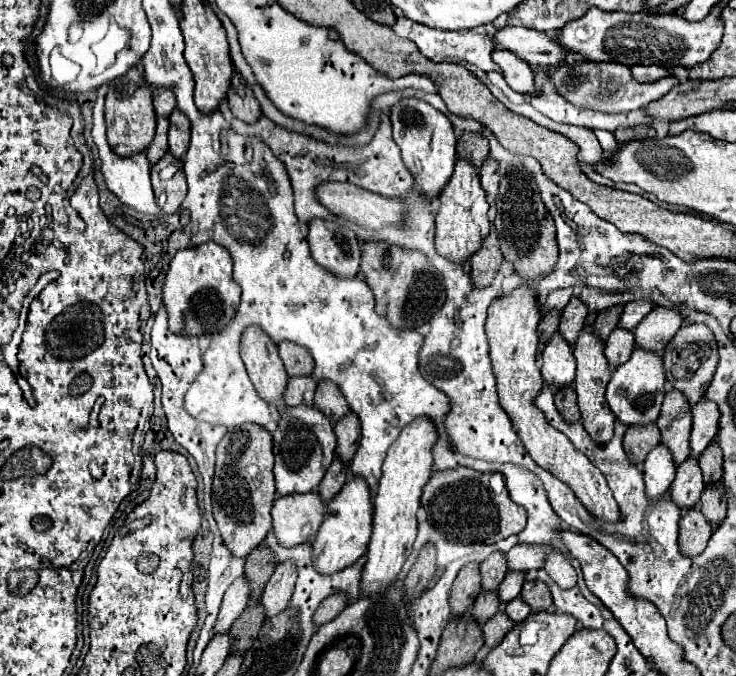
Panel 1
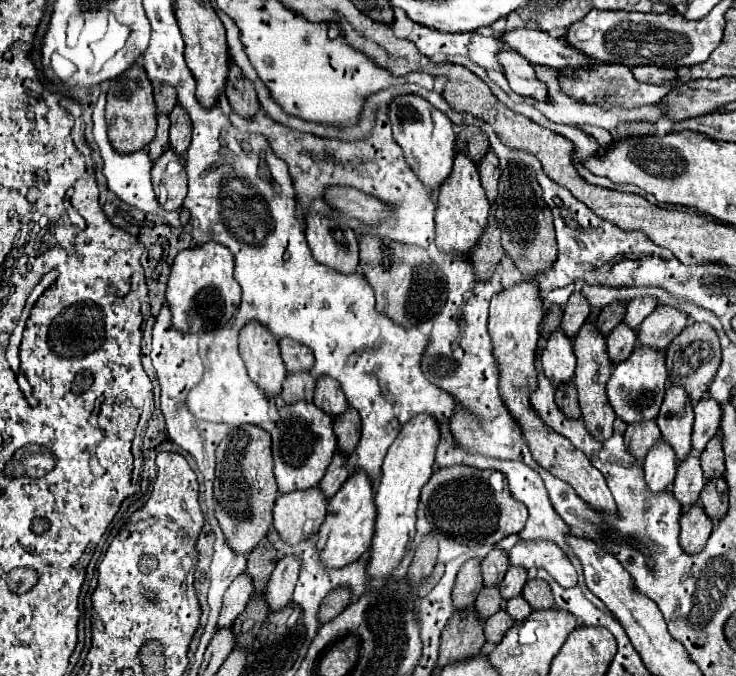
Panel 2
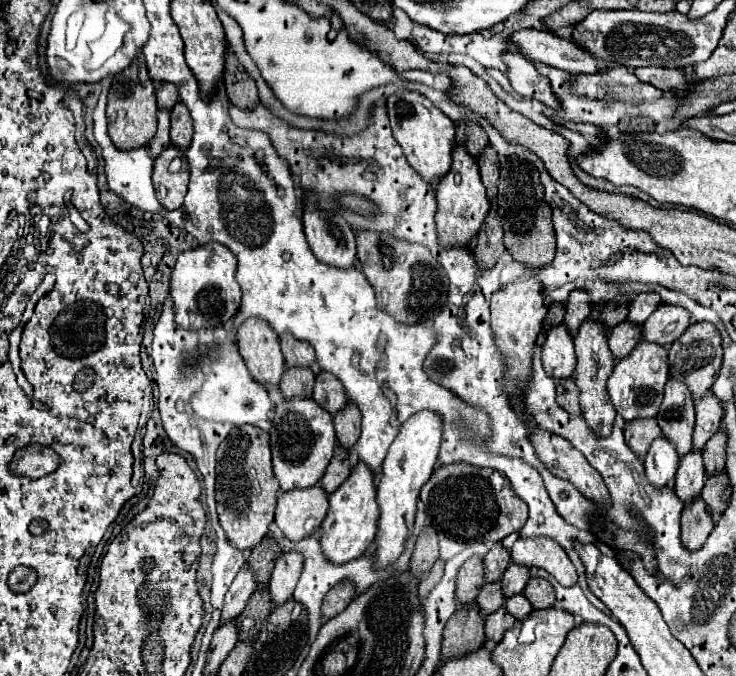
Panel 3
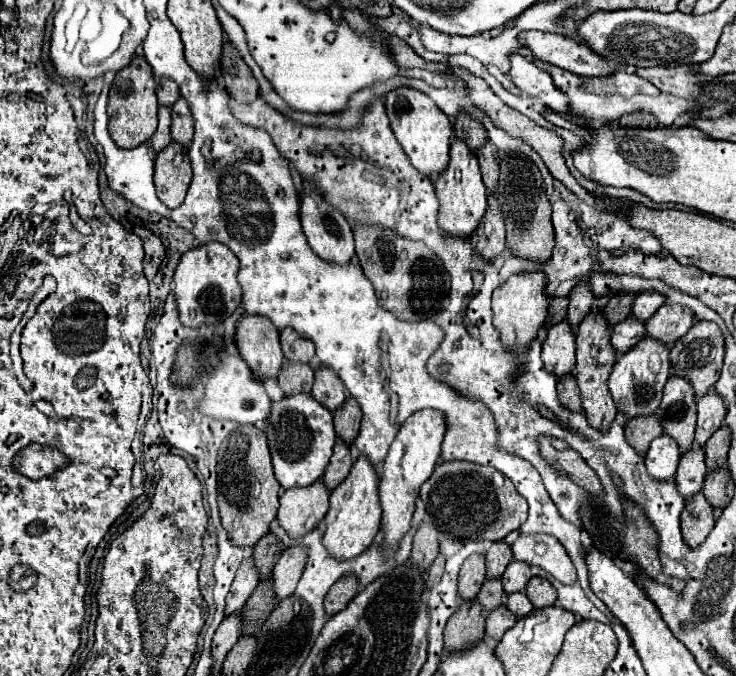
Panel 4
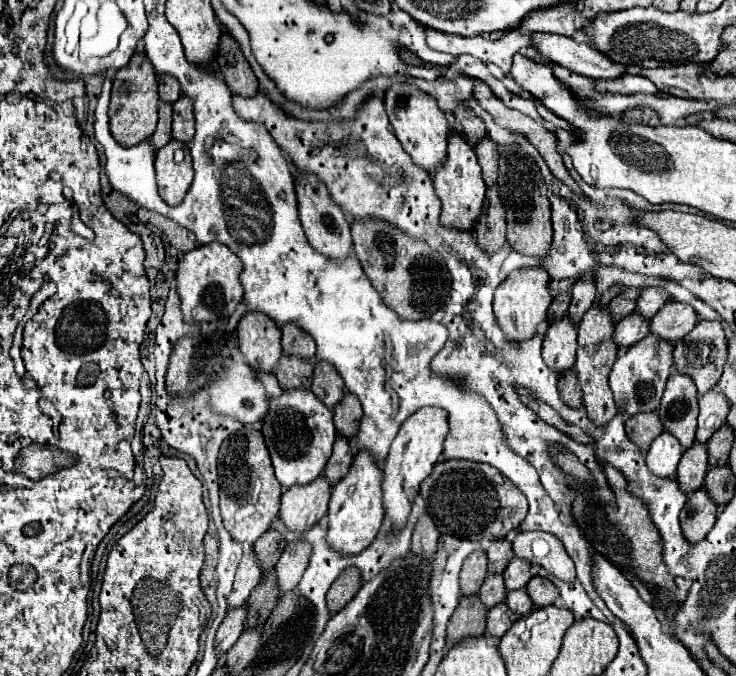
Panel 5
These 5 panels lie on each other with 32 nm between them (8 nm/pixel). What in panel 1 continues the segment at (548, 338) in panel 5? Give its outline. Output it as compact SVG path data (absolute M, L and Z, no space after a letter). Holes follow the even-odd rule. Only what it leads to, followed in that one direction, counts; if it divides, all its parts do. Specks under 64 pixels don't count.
M556 332L542 352L542 378L554 386L568 386L574 380L576 358L572 346Z

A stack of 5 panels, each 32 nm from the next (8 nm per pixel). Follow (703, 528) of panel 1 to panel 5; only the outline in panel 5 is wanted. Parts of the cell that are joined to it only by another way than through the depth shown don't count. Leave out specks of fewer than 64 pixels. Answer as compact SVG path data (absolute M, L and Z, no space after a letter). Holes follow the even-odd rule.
M704 488L700 492L692 492L692 496L688 496L686 506L680 512L680 526L686 540L694 544L704 540L704 536L712 530L716 522L716 512L718 512L718 506L706 494Z

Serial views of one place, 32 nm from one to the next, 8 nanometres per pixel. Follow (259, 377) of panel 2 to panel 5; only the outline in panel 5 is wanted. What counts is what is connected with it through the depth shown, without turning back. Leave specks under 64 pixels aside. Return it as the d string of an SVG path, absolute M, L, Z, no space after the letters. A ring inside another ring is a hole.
M246 312L238 322L240 350L248 364L262 372L272 372L282 356L280 328L262 312Z

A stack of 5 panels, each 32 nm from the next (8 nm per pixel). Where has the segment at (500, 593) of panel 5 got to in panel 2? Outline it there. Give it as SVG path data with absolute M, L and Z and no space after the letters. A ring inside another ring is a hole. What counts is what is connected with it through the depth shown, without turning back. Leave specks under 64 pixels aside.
M484 586L484 588L480 590L480 594L478 594L478 598L476 598L474 608L476 608L476 612L480 612L478 616L480 616L482 620L486 620L488 616L492 616L494 612L500 610L502 602L504 602L504 600L502 600L502 596L500 596L498 586Z

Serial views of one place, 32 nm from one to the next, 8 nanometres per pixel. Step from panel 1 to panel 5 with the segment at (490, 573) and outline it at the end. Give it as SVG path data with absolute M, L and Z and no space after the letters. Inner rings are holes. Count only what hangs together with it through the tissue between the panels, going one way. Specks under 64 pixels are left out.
M504 538L494 540L488 548L488 570L490 572L504 572L504 568L508 566L508 562L512 560L514 552L512 552L512 544Z

